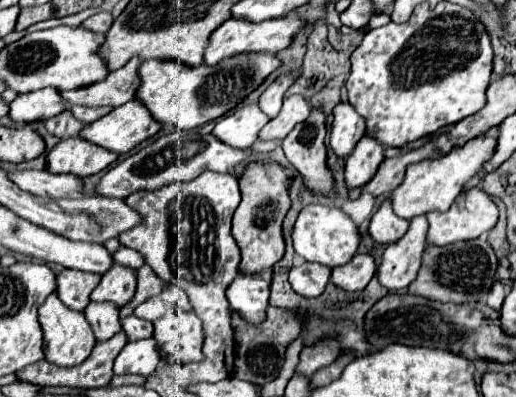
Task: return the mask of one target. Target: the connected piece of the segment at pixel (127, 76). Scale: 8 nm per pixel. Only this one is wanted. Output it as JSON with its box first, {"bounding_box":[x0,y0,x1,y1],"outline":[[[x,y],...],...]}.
{"bounding_box":[60,57,140,107],"outline":[[[132,57],[128,61],[128,65],[116,69],[116,71],[110,71],[104,81],[88,85],[88,87],[80,87],[80,89],[64,91],[60,95],[68,107],[72,107],[72,105],[84,105],[84,107],[124,105],[126,101],[132,101],[132,97],[138,89],[138,79],[136,79],[138,65],[140,65],[140,59]]]}

